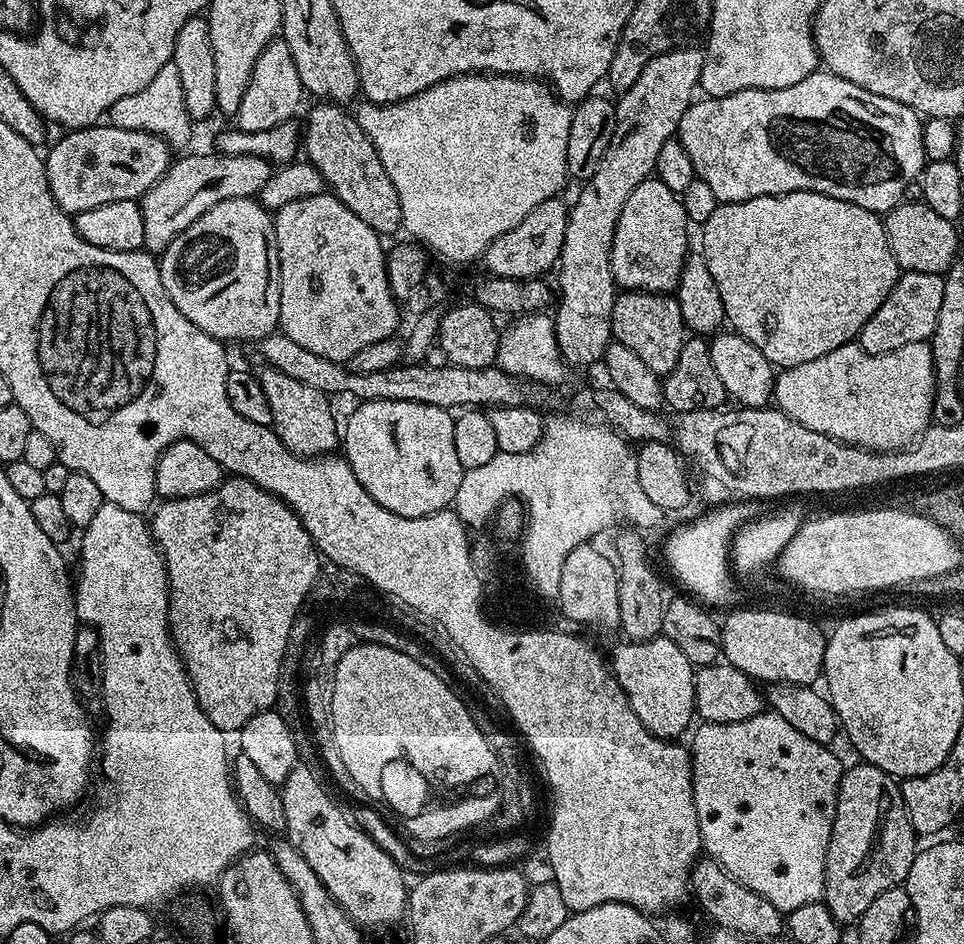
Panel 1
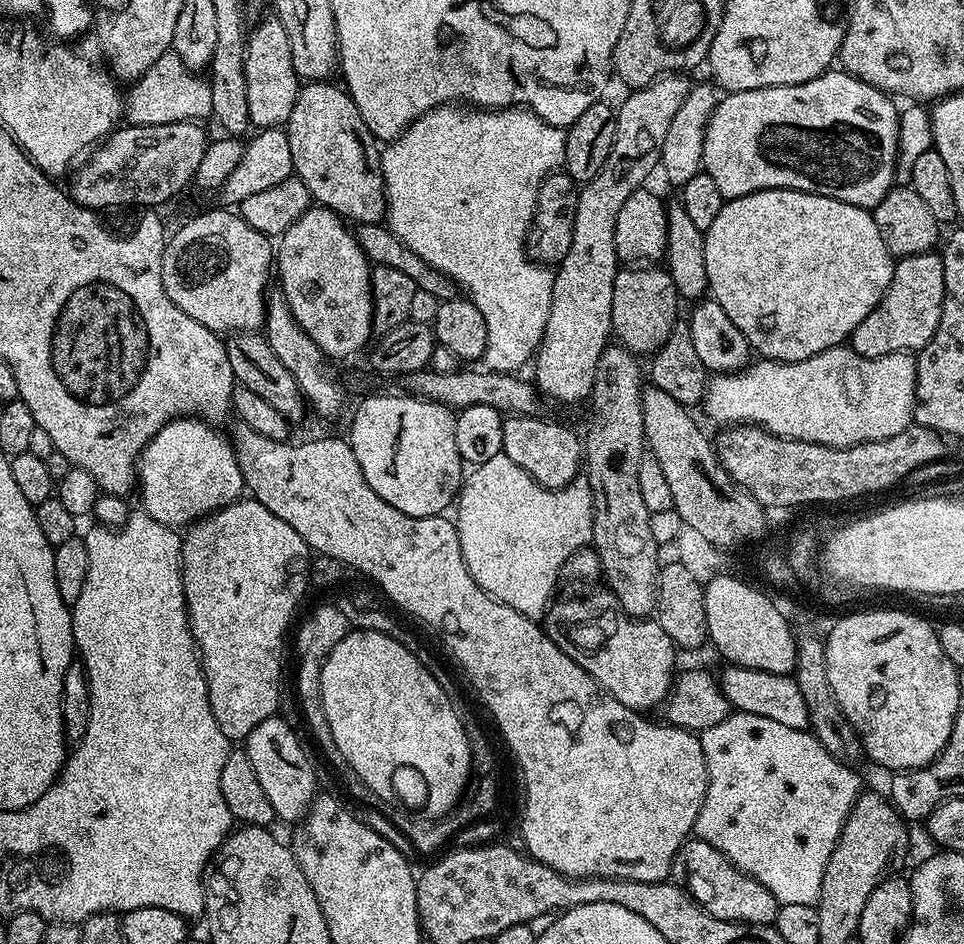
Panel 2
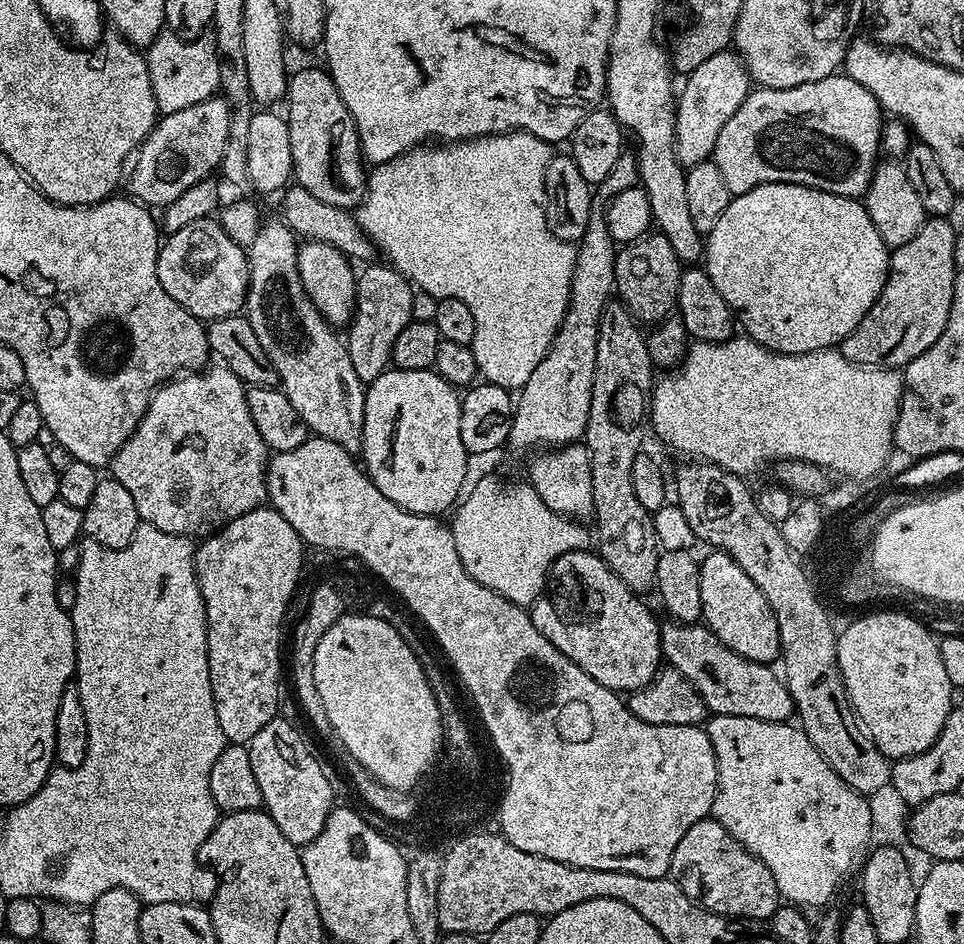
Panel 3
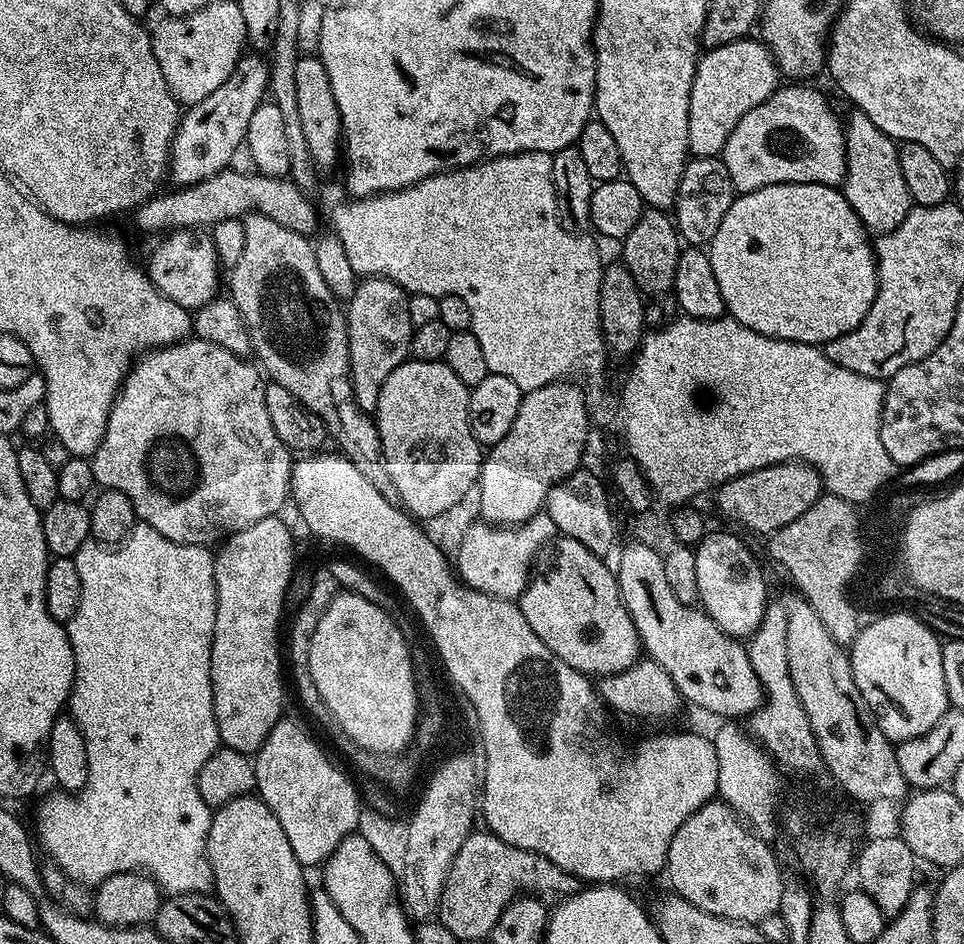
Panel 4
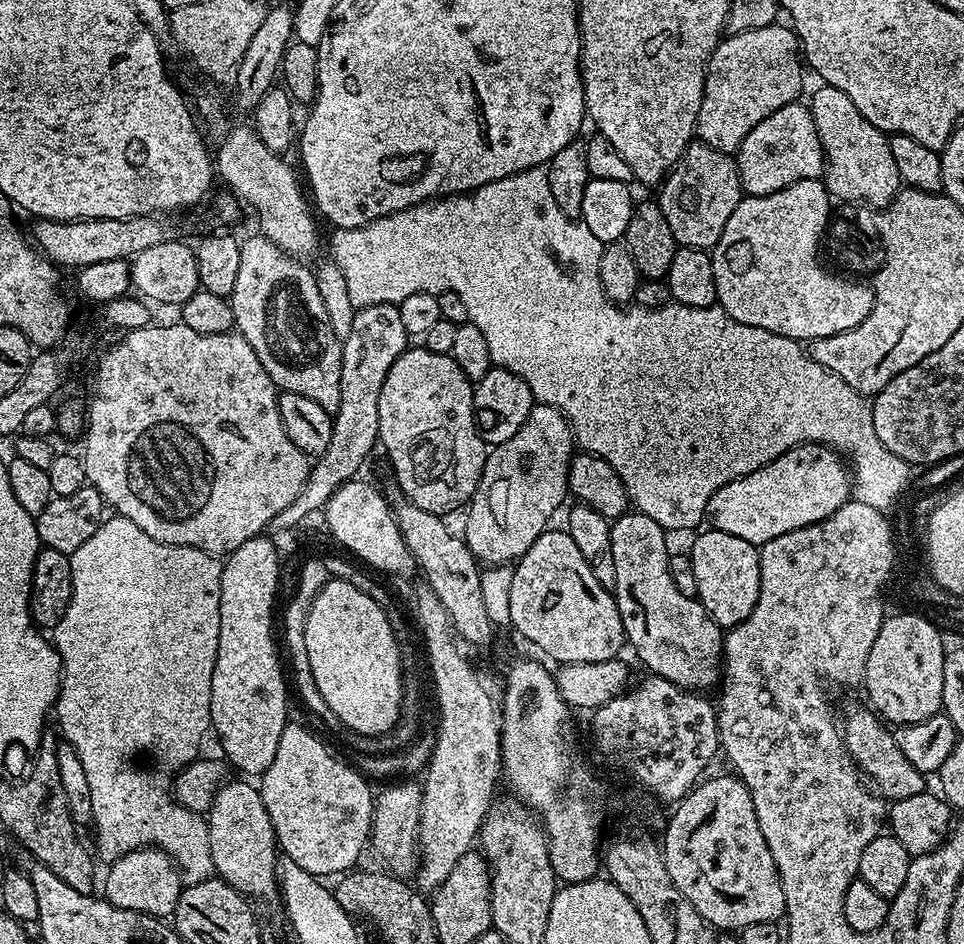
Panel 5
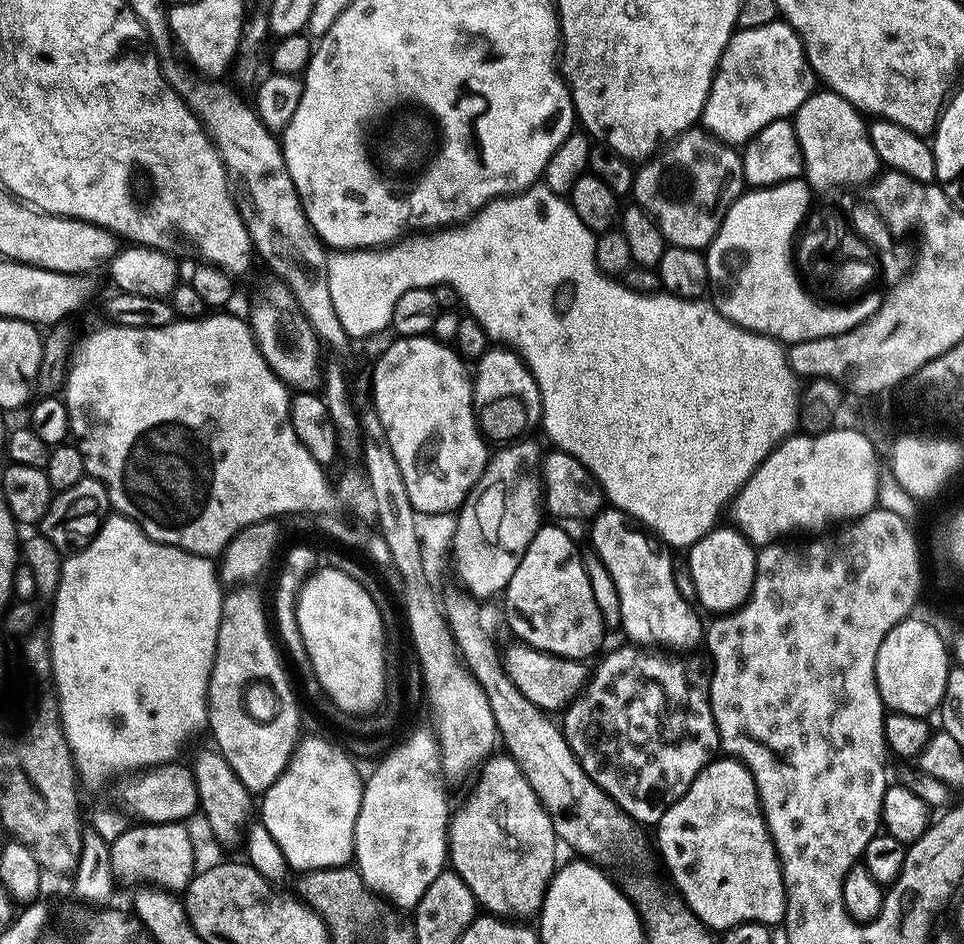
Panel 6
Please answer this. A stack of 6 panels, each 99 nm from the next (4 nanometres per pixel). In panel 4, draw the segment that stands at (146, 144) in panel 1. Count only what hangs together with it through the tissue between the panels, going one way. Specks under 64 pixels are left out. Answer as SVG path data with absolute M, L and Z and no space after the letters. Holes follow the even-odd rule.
M252 54L256 56L248 55L241 55L240 60L230 74L230 78L226 82L222 82L222 86L218 86L218 90L214 90L214 94L209 94L208 97L202 98L202 102L191 105L181 115L180 125L176 127L168 158L167 175L170 180L172 176L173 185L187 186L197 184L214 174L223 172L231 165L228 163L235 158L236 151L239 148L241 151L248 134L248 127L254 122L254 110L258 110L258 106L269 91L269 61L265 57L260 57L263 56L260 54Z

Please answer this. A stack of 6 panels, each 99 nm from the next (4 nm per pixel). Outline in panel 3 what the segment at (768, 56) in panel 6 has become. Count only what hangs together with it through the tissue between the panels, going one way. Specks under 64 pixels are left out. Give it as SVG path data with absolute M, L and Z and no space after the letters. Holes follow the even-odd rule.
M725 50L714 54L714 58L706 58L702 66L687 73L684 89L679 89L676 101L676 157L685 169L694 167L711 157L714 146L718 142L718 134L722 134L722 126L742 106L742 102L750 91L750 77L744 71L735 51Z

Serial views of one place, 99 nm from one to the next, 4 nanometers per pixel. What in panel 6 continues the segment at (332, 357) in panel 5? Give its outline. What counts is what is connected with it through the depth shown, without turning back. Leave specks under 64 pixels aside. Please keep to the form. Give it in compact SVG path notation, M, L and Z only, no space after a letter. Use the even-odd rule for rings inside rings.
M275 283L266 285L261 290L260 297L252 304L250 323L256 344L270 370L274 370L274 374L289 389L316 392L322 384L322 341L287 284Z

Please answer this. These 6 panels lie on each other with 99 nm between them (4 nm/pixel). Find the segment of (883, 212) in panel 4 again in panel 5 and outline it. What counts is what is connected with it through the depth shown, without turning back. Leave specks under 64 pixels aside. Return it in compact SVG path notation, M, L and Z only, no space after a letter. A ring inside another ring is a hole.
M824 84L810 99L814 126L818 130L820 145L824 147L824 174L822 183L829 197L853 200L856 204L869 204L872 210L879 210L889 204L900 193L902 181L894 154L890 154L889 137L879 132L834 86Z

